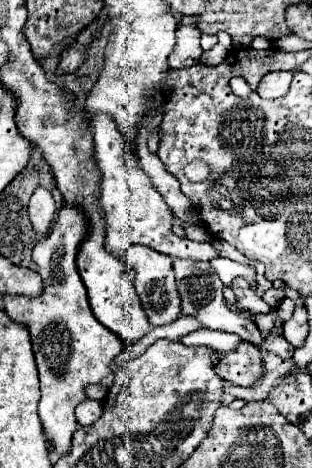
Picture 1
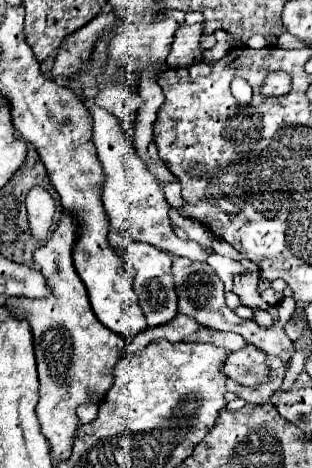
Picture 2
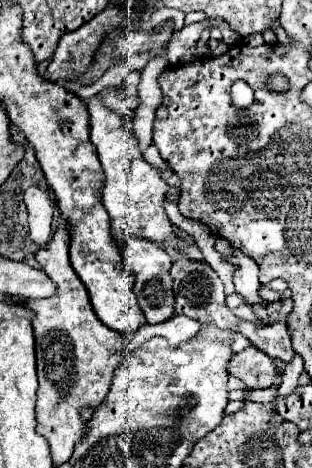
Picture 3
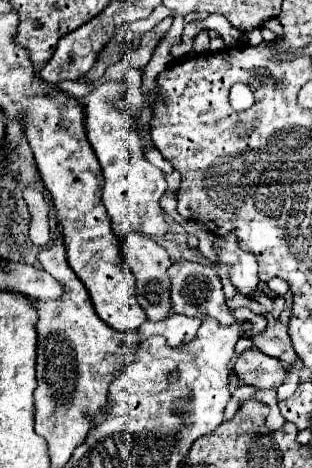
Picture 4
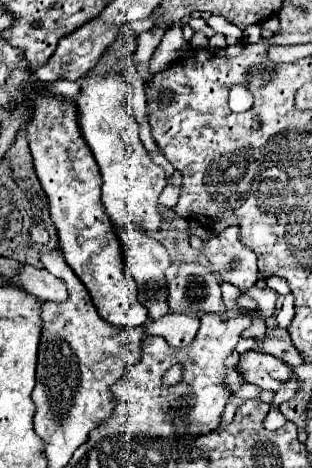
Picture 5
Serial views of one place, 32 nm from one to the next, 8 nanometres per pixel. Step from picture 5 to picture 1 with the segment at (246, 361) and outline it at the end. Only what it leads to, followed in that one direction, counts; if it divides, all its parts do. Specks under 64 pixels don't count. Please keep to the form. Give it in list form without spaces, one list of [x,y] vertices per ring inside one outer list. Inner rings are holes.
[[[242,342],[238,350],[226,352],[220,358],[216,372],[238,386],[254,386],[264,376],[264,356],[254,344]]]

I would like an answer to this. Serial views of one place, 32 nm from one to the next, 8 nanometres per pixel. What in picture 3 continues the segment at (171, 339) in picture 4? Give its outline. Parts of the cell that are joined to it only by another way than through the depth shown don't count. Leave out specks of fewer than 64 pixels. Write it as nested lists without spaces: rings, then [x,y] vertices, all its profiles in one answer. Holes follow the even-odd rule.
[[[174,314],[172,318],[160,322],[160,324],[144,324],[132,338],[132,348],[140,348],[142,342],[146,342],[152,336],[164,336],[172,346],[188,342],[196,336],[196,332],[200,330],[200,322],[192,320],[188,316],[178,316]]]

